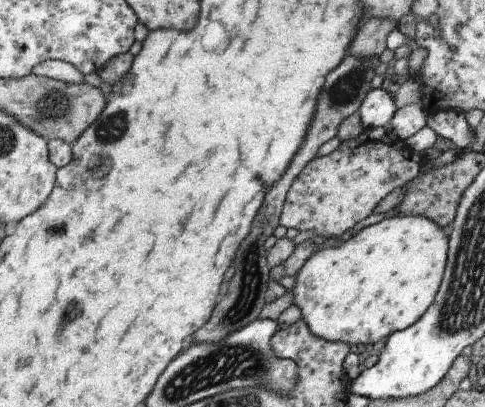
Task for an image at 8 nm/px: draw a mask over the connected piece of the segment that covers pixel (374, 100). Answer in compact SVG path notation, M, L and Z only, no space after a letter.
M371 89L361 101L358 111L360 124L363 128L382 127L390 122L393 113L397 110L393 97L387 90Z

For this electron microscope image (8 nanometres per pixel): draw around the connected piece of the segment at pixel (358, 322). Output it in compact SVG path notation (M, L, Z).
M395 215L361 229L348 240L340 241L336 246L314 250L301 265L301 268L294 273L293 286L288 290L291 292L291 302L299 308L300 318L307 325L313 336L332 343L345 343L347 346L350 344L375 344L381 338L387 338L391 333L403 330L413 324L433 302L442 279L444 264L446 263L448 237L444 235L444 232L440 226L437 226L437 223L421 215Z

